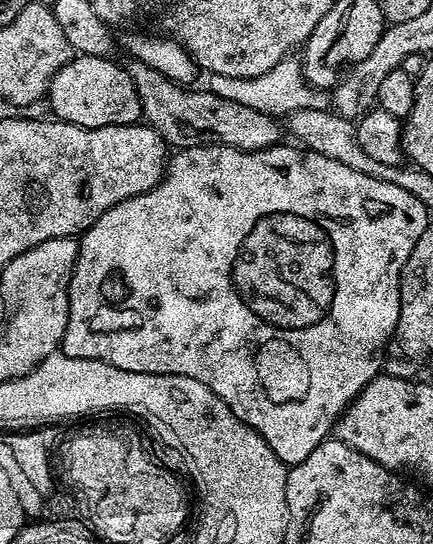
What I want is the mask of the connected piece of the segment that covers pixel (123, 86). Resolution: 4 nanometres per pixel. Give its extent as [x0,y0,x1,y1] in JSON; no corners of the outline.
[46,54,141,127]

